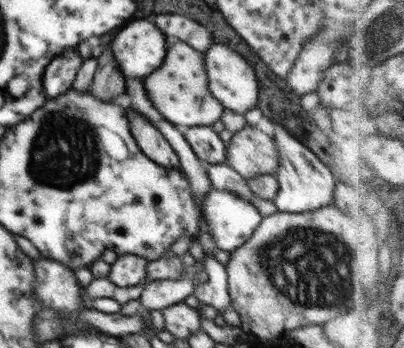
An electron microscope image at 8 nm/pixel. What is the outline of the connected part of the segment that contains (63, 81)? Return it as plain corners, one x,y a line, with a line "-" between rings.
77,47
65,49
61,55
57,55
49,63
49,67
45,71
45,79
43,79
47,97
57,97
73,87
77,70
82,66
82,62

